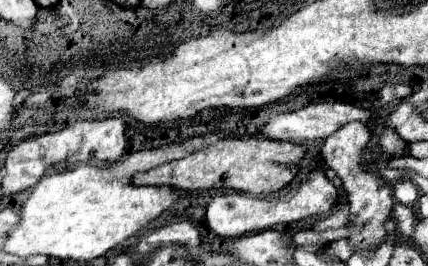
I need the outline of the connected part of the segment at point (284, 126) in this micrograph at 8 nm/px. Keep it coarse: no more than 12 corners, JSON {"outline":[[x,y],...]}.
{"outline":[[342,102],[308,104],[260,126],[272,140],[316,140],[370,112]]}

